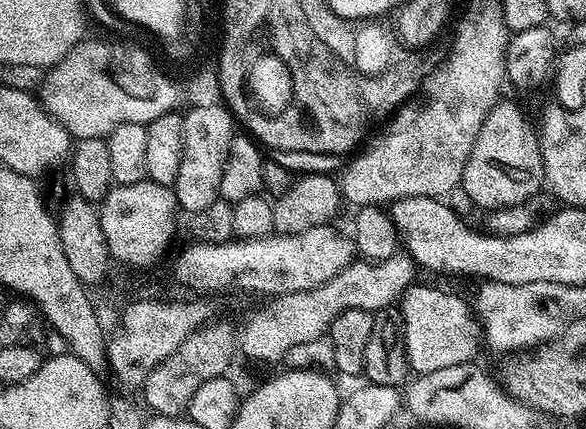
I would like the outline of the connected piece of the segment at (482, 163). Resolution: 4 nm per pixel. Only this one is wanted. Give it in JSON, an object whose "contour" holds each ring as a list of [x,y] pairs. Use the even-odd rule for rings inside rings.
{"contour":[[[506,100],[499,101],[497,106],[492,108],[492,112],[488,112],[488,116],[484,120],[484,124],[480,128],[480,136],[476,136],[476,144],[472,148],[472,152],[468,156],[468,164],[462,173],[462,184],[460,187],[461,193],[466,193],[472,201],[478,206],[483,206],[483,211],[489,212],[496,209],[502,209],[505,206],[512,206],[520,204],[521,202],[528,201],[530,198],[535,197],[539,192],[538,189],[543,189],[544,179],[542,176],[542,153],[540,152],[540,144],[538,143],[538,132],[535,123],[530,123],[528,119],[522,115],[522,110],[514,102],[506,102]]]}

